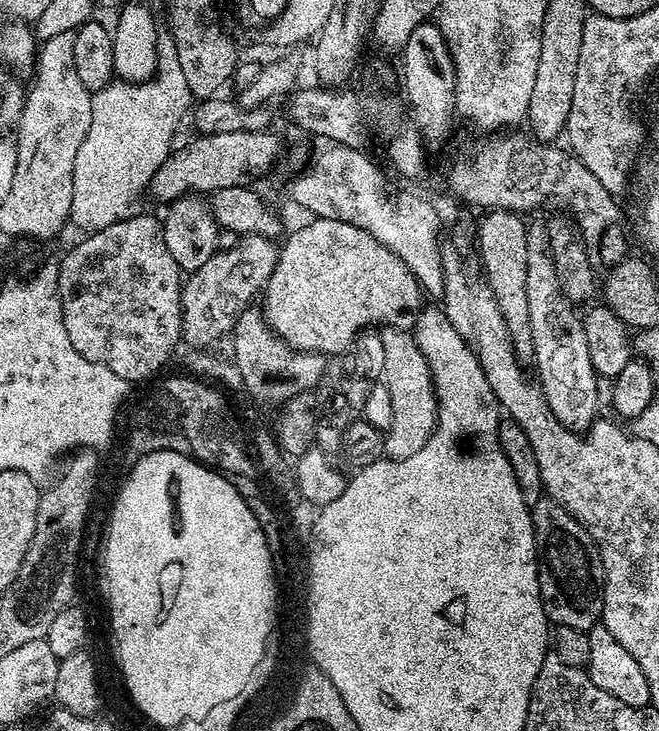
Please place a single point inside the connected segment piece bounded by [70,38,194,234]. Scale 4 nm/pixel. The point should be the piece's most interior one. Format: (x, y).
(131, 123)

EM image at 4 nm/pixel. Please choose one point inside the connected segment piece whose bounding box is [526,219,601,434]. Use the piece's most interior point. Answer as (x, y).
(567, 370)

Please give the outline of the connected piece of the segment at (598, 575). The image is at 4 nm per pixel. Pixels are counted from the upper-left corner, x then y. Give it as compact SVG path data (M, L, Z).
M541 496L531 509L544 612L553 625L574 626L574 630L587 633L601 623L604 614L604 567L600 552L587 530L551 496Z

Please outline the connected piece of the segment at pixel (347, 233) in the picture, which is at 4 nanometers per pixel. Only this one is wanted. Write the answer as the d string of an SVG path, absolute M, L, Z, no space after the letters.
M312 218L309 221L309 224L305 228L298 229L285 244L282 244L274 274L268 279L268 286L262 293L262 301L264 300L264 304L262 303L262 311L265 318L268 319L270 327L289 346L297 348L299 352L322 352L325 354L347 353L355 345L357 337L362 332L376 326L372 324L405 330L415 329L416 320L420 316L420 309L425 307L426 300L424 299L426 299L426 296L416 280L416 275L413 274L411 268L406 266L406 262L402 262L402 258L398 258L398 254L386 250L386 246L382 246L382 242L378 242L378 238L374 238L374 234L370 234L367 230L358 230L358 226L350 226L350 222L322 220L319 218Z

